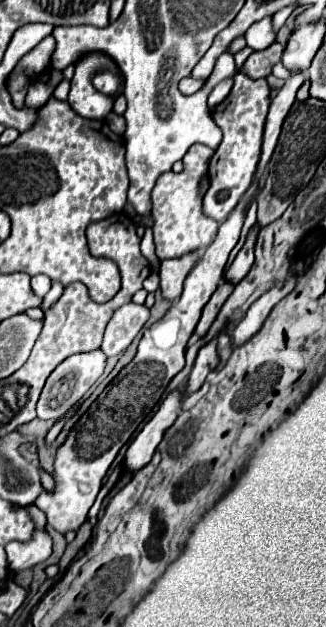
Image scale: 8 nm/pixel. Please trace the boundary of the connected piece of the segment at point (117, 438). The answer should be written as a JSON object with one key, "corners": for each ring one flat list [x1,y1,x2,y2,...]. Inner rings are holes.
{"corners":[[292,73,286,79,284,87,278,91,278,95,272,99,270,111,268,111,268,117,266,117,266,125,264,125,262,155,260,155,260,163,258,163,258,169,256,169,254,183,250,185,246,195,240,199,238,207,234,207,234,211,228,215,228,219,220,225,218,235,210,243,210,247,206,249,204,257,188,273,180,299,168,309,168,313,160,321,156,321,154,325,150,325,144,331,144,335,140,339,140,345,138,345,136,357,110,381,108,389,90,405,88,421,78,421,70,429,64,443,56,449,54,489,52,491,42,489,42,495,38,495,36,505,44,507,44,513,48,517,48,525,54,527,58,533,68,533,68,531,78,531,80,529,80,525,86,521,88,511,90,511,90,507,92,507,92,503,94,503,94,499,96,499,96,495,100,491,102,479,104,479,108,467,112,465,112,461,116,459,118,451,128,443,132,433,136,433,140,423,144,423,146,417,152,413,154,405,160,401,160,397,162,397,166,385,170,383,170,379,184,367,186,343,188,343,190,335,196,329,202,307,206,305,206,301,210,299,210,295,218,287,218,281,222,277,222,271,224,271,224,265,226,265,226,259,228,259,232,247,238,243,240,229,242,229,244,215,246,215,246,207,252,201,254,193,258,191,260,175,264,173,264,169,266,169,266,165,268,165,268,161,272,157,272,151,274,151,278,135,280,135,282,121,284,121,286,113,290,111,294,99,296,99,296,91,304,83,304,79,306,77,302,73]]}

